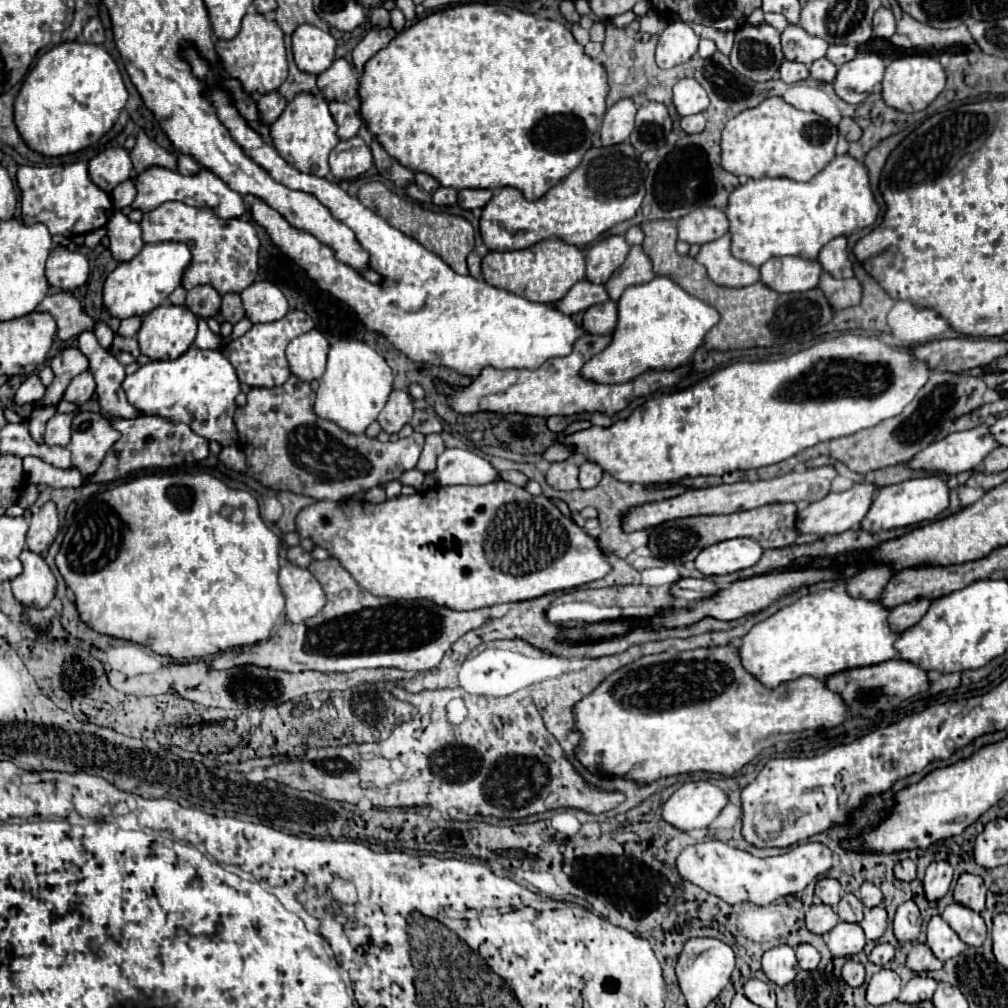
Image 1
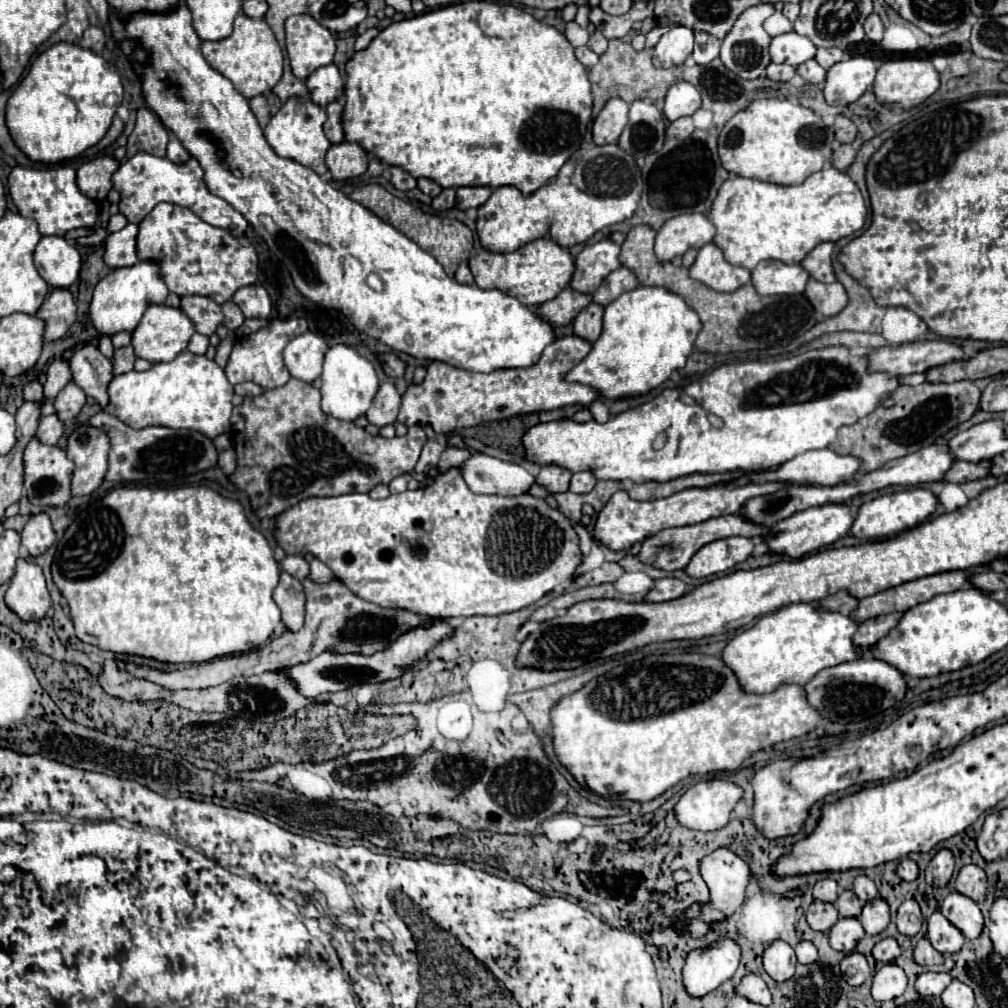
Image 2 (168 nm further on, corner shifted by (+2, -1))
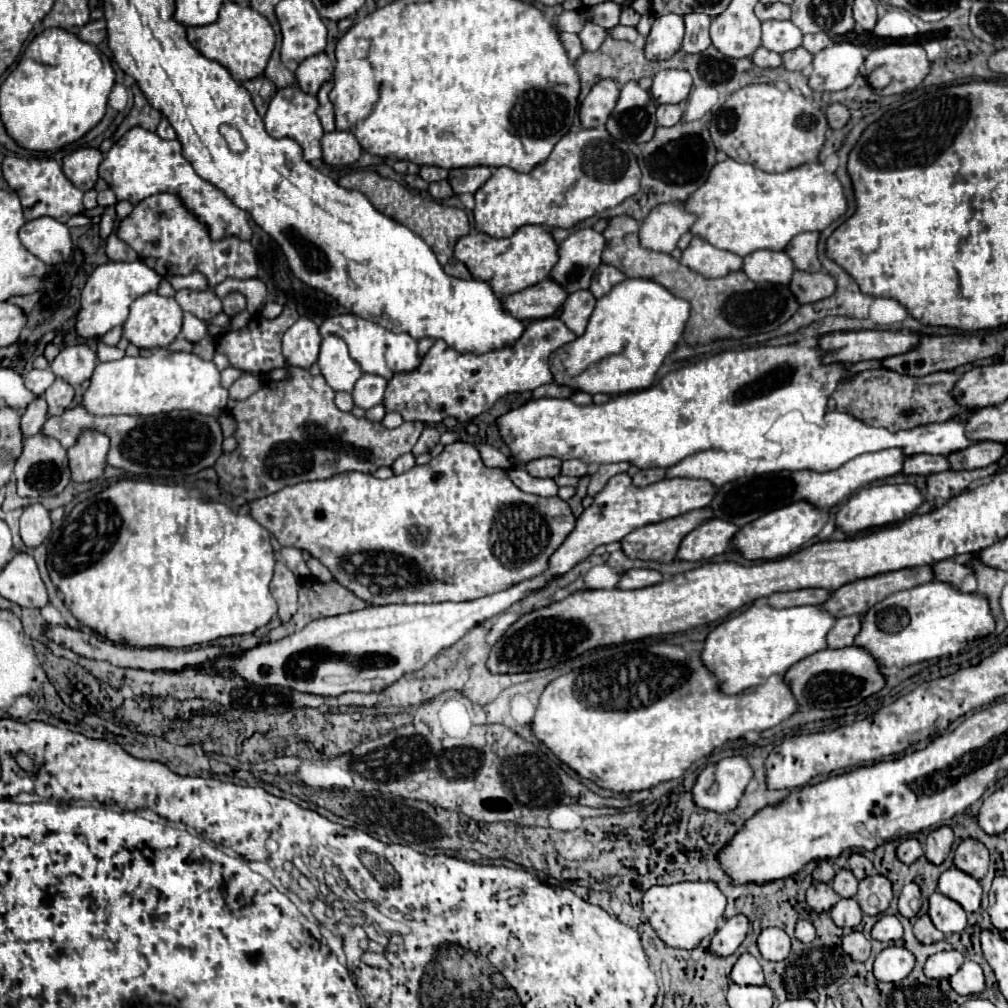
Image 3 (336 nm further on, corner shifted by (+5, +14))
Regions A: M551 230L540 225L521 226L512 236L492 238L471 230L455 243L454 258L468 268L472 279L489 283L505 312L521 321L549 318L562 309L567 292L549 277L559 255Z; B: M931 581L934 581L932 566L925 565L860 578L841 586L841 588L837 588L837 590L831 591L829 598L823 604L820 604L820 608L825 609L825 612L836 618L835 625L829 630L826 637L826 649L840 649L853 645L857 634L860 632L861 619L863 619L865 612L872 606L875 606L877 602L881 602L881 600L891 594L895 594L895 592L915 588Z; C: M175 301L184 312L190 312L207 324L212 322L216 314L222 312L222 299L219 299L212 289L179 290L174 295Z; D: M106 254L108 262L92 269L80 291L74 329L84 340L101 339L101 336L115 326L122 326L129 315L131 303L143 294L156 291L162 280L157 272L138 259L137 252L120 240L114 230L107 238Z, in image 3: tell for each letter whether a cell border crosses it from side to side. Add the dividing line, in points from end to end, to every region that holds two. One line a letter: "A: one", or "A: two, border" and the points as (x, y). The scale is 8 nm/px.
A: two, border (548, 277), (529, 287), (507, 295), (504, 294), (500, 297)
B: two, border (863, 615), (861, 613), (854, 613), (836, 619)
C: one
D: two, border (138, 259), (123, 261), (108, 261)

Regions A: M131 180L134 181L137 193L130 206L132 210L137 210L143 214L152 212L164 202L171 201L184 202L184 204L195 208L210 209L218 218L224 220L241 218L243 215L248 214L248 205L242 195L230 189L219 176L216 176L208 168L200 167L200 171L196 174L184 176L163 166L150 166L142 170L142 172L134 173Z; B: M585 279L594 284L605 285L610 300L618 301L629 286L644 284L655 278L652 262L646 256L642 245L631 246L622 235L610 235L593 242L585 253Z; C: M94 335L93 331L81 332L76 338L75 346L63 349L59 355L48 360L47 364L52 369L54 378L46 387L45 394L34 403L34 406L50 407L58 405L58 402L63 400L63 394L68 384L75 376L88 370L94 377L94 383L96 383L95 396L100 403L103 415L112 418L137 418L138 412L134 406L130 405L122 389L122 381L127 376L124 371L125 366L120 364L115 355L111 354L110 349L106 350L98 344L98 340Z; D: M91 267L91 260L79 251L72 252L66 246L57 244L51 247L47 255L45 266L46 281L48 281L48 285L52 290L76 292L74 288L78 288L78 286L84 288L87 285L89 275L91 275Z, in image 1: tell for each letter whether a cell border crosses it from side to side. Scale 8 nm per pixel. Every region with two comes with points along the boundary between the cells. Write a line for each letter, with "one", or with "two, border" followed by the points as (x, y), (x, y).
A: one
B: two, border (630, 247), (626, 257), (611, 274), (605, 285)
C: two, border (75, 345), (86, 358), (88, 369)
D: one

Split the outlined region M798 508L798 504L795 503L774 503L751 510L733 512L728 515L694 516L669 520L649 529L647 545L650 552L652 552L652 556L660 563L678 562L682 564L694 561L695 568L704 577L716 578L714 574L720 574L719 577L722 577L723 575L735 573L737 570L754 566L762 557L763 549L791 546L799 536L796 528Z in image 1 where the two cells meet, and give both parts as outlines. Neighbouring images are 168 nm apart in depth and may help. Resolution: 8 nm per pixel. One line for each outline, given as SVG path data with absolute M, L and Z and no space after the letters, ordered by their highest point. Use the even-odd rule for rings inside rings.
M774 503L751 510L742 510L728 515L694 516L669 520L649 529L648 548L658 562L690 562L704 548L723 540L747 537L758 542L762 549L791 546L799 536L796 528L798 504Z
M741 537L723 540L704 548L695 555L694 565L704 577L716 578L714 574L723 575L735 573L754 566L763 549L751 538Z

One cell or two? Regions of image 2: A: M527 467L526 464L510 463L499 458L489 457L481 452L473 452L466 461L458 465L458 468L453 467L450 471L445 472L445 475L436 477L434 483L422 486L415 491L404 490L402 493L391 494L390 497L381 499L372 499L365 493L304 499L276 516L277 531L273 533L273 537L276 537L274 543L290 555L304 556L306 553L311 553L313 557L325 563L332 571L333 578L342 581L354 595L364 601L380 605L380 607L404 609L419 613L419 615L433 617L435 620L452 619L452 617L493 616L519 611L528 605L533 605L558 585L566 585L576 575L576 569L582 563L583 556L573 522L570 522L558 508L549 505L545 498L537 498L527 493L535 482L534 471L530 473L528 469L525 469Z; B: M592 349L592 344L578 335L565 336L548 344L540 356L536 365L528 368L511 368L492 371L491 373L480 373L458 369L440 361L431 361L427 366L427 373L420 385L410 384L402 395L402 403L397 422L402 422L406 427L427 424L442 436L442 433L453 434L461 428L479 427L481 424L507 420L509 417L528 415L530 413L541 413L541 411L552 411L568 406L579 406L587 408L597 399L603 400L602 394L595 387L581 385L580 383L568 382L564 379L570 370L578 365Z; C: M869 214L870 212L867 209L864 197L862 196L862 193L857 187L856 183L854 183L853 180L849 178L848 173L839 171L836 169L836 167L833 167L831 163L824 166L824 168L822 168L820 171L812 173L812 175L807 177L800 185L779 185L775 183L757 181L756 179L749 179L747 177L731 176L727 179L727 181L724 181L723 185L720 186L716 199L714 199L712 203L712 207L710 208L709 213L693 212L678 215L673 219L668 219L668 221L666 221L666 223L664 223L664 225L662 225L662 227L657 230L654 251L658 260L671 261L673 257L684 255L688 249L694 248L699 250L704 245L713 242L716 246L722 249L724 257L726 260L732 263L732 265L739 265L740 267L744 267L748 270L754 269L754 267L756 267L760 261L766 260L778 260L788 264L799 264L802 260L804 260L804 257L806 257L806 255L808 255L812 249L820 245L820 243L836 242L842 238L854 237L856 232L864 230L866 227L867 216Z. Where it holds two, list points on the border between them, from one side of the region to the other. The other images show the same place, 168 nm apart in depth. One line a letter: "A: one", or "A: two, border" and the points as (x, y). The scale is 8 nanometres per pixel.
A: two, border (458, 467), (465, 484), (473, 492), (502, 495), (526, 493)
B: one
C: two, border (707, 213), (707, 217), (715, 227), (713, 241)

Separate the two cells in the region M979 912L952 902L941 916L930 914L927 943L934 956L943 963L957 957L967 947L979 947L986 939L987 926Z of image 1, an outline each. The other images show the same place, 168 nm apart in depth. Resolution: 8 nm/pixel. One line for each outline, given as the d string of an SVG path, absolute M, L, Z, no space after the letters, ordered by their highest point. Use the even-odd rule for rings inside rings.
M954 901L946 906L941 917L967 947L979 947L985 942L987 926L979 912Z
M930 914L928 919L927 943L934 956L943 963L957 957L967 948L967 944L940 915Z

